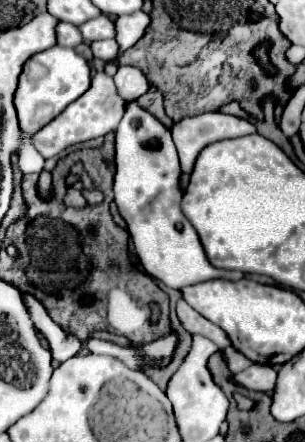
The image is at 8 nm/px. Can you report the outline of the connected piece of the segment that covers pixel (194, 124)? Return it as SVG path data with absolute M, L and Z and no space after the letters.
M202 113L196 117L186 117L172 127L172 139L178 147L182 171L192 173L194 163L204 147L220 139L244 137L254 133L254 125L246 119L226 115L226 113Z

